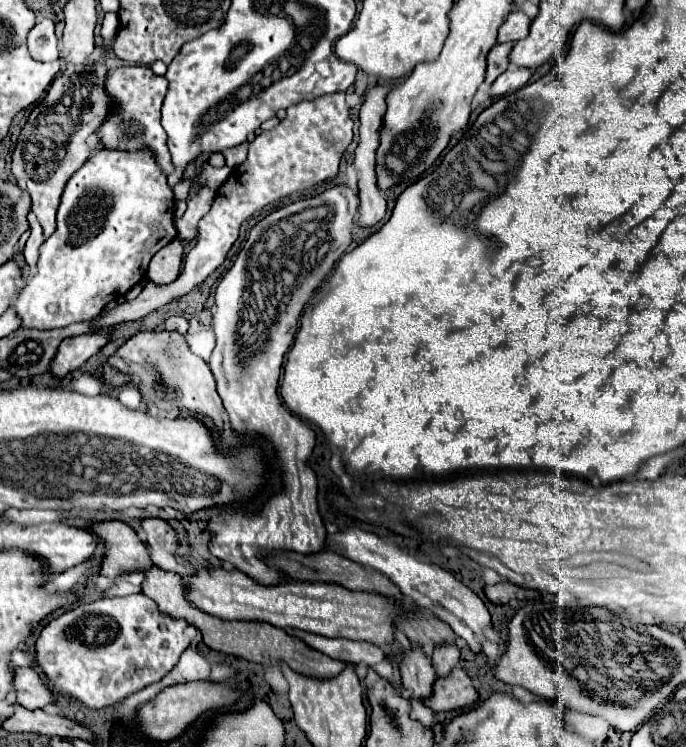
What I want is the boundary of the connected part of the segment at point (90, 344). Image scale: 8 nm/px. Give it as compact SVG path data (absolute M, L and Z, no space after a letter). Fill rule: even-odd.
M85 332L85 334L63 340L57 356L51 362L51 372L55 376L65 376L65 374L81 368L109 340L111 340L111 332Z

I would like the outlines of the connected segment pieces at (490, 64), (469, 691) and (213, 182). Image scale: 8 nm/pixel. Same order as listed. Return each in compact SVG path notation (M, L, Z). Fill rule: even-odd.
M513 42L505 44L495 44L487 56L487 78L485 84L493 84L499 74L503 74L509 68L509 52L513 48Z
M453 668L449 676L437 678L433 684L433 692L429 698L421 700L433 712L449 712L473 706L477 702L477 690L471 678L461 670Z
M205 164L205 170L203 170L203 174L195 180L195 184L197 184L197 186L209 184L213 190L217 190L219 186L223 186L223 182L229 178L229 174L231 174L231 168L227 168L227 166L223 166L223 168L213 168L211 164Z

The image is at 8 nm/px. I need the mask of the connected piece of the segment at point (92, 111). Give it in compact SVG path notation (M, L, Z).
M101 60L95 64L71 66L67 72L59 74L49 86L45 98L31 110L27 124L17 138L11 172L27 186L33 198L33 214L43 226L45 238L55 232L55 214L67 180L89 160L93 152L93 148L87 144L87 138L97 134L97 128L117 104L105 92L107 74L109 68Z

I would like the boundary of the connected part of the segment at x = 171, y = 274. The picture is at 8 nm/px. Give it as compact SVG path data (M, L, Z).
M175 238L169 246L163 246L151 260L147 268L147 278L153 284L169 284L177 280L181 272L181 260L183 260L183 246Z

